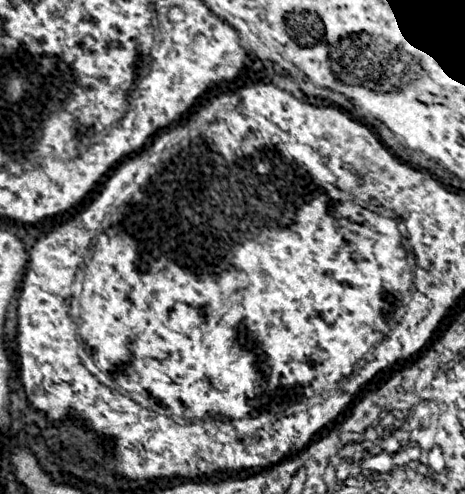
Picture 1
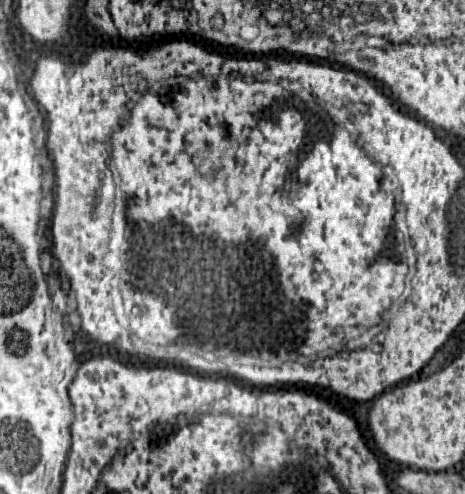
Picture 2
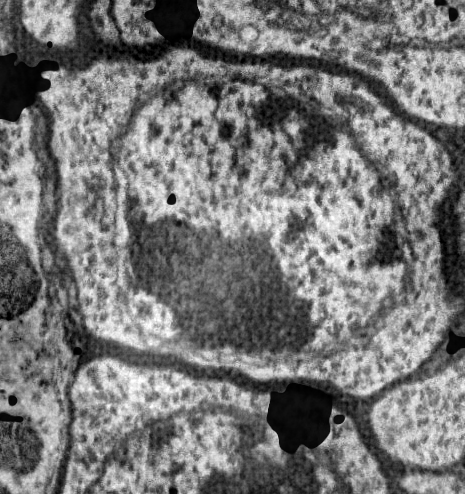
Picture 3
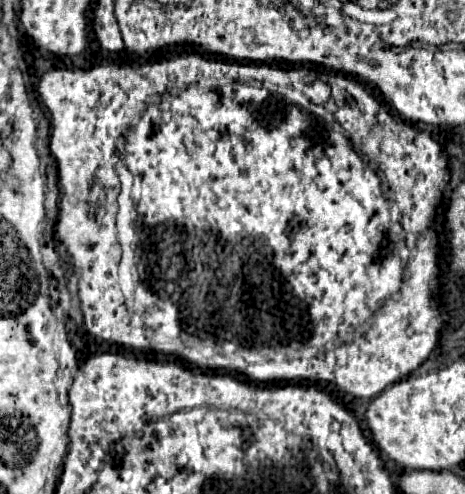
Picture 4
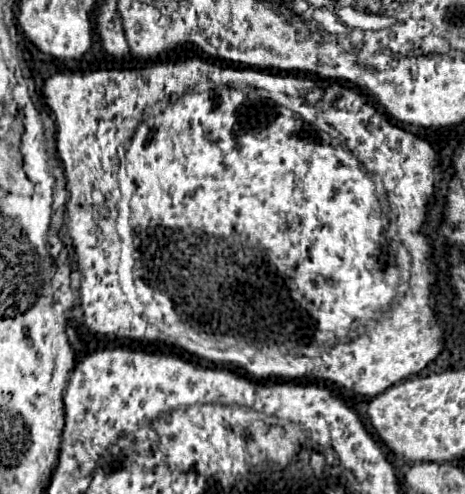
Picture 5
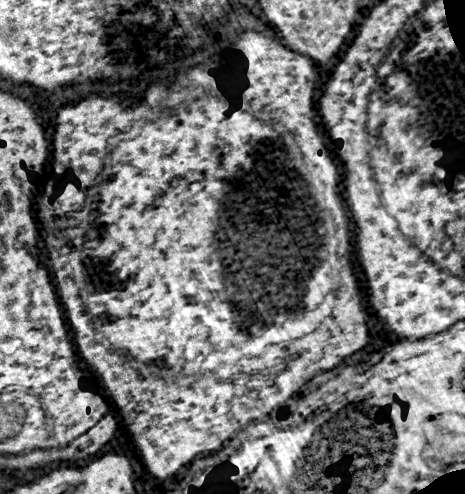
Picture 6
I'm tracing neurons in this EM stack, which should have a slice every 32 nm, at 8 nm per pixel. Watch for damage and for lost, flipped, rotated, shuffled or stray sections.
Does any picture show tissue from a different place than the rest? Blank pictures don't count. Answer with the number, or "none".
none

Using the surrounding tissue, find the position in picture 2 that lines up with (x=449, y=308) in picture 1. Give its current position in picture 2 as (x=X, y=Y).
(x=136, y=44)

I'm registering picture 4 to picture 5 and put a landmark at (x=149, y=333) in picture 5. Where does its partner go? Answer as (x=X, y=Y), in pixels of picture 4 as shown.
(x=150, y=340)

